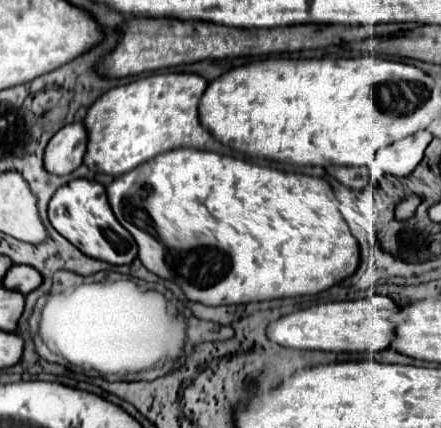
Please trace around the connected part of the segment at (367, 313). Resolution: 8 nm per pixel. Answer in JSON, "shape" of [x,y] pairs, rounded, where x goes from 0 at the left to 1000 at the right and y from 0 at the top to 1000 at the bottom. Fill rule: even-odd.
{"shape":[[[844,687],[830,701],[798,706],[739,706],[671,724],[617,748],[603,766],[608,794],[676,818],[739,818],[739,822],[862,822],[884,808],[884,780],[893,757],[884,738],[902,729],[902,715],[880,692]]]}

